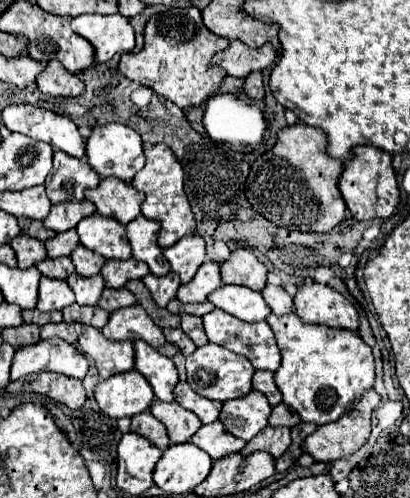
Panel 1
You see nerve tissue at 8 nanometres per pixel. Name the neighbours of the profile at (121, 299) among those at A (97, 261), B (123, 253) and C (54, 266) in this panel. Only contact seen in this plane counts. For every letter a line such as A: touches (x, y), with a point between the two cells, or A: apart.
A: apart
B: apart
C: apart

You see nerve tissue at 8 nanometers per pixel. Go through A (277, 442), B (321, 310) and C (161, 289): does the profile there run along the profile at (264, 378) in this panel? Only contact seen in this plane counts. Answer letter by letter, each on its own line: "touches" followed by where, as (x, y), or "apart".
A: apart
B: apart
C: apart

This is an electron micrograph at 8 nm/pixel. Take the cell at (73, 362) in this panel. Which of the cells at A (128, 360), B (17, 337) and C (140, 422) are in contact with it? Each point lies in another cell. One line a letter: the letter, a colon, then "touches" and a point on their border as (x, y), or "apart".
A: touches (79, 351)
B: touches (28, 345)
C: apart

